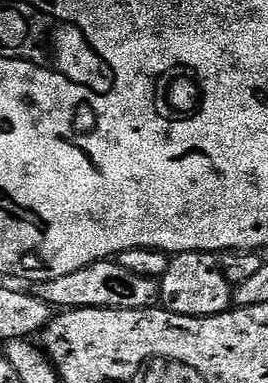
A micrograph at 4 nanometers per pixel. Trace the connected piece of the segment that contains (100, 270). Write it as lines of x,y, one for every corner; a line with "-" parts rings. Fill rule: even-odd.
103,261
84,265
76,273
67,273
65,277
49,279
46,283
34,283
33,294
49,303
51,308
75,311
76,309
144,309
158,303
158,280
144,277
124,269
116,261

